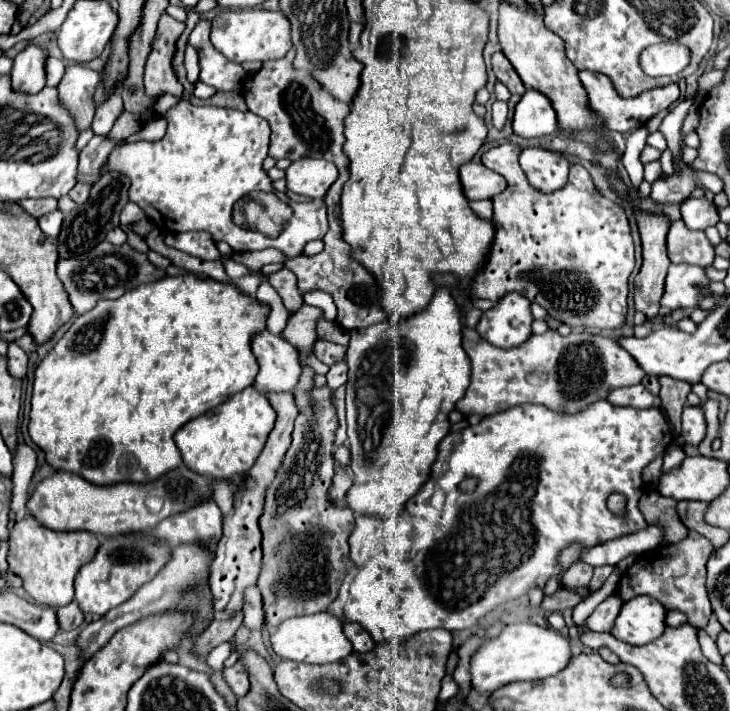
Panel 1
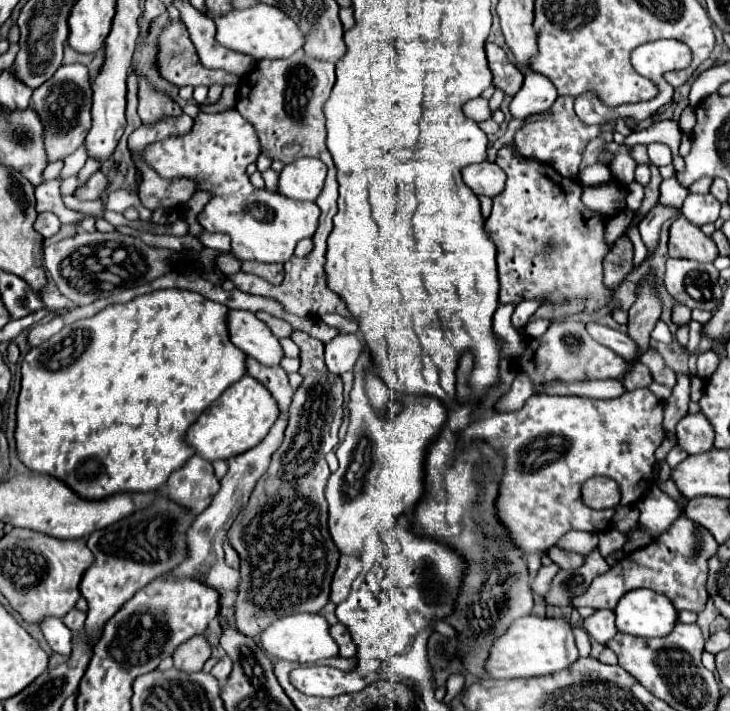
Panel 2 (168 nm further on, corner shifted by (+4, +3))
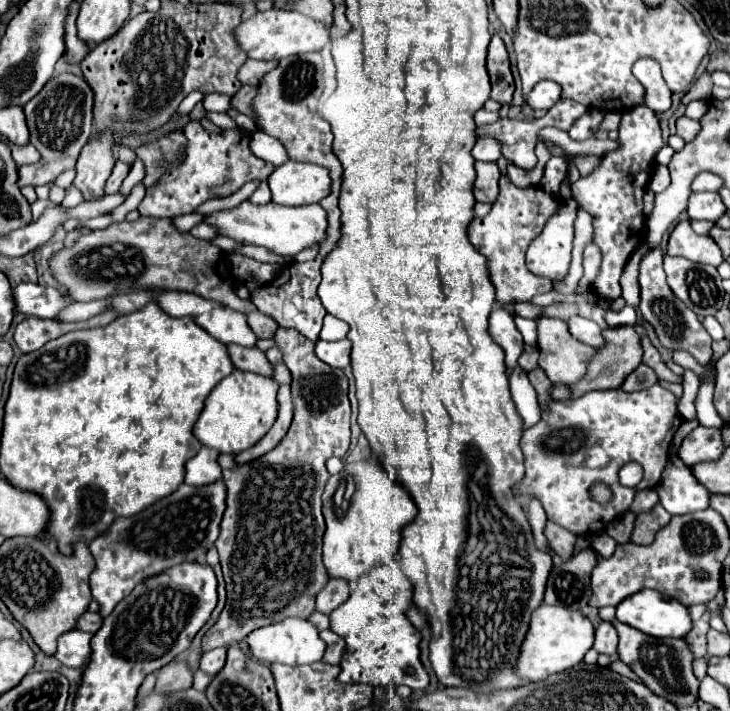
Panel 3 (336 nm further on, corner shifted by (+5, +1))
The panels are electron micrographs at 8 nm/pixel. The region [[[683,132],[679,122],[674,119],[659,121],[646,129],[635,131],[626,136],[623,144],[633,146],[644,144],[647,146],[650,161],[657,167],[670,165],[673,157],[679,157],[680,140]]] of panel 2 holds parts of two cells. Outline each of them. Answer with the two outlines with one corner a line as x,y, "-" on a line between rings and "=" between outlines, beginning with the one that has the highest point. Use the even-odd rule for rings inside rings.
668,119
666,121
656,122
652,126
646,129
640,129
639,131
632,129
630,135
626,136
623,144
631,148
639,144
644,144
644,146
664,144
668,145
673,157
679,157
682,135
683,132
679,127
679,122
674,119
=
650,144
647,145
647,150
650,161
657,167
667,166
673,163
673,156
668,145

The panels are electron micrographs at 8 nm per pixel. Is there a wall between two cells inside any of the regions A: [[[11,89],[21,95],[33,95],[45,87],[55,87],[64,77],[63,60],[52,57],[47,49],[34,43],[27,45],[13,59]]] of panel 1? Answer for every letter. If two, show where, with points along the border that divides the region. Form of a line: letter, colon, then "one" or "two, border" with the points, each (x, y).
A: two, border (49, 55), (45, 58), (43, 67), (45, 86)

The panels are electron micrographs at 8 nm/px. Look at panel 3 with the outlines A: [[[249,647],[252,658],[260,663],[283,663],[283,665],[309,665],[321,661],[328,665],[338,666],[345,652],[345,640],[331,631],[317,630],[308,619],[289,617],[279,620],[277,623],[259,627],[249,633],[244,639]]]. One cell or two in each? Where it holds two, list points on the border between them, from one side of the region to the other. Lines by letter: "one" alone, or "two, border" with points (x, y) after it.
A: two, border (320, 632), (318, 634), (319, 637), (325, 645), (320, 660)

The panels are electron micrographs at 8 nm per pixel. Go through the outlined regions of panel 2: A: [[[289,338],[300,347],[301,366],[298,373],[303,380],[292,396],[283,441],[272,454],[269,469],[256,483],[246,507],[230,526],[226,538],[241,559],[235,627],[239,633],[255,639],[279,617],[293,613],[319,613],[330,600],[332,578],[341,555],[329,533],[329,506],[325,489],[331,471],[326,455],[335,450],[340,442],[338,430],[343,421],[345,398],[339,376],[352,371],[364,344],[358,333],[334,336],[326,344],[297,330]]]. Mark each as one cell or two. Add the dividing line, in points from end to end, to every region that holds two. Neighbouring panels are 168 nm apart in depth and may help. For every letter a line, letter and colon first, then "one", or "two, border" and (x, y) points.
A: two, border (325, 344), (324, 364), (326, 369), (338, 376)

